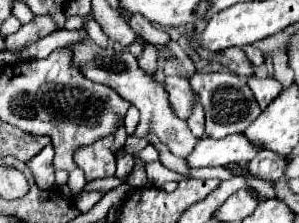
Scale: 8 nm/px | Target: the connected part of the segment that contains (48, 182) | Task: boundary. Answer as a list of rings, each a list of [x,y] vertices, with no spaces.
[[[50,143],[40,154],[36,154],[36,158],[32,158],[32,162],[28,162],[28,168],[34,174],[34,180],[36,180],[38,188],[42,188],[42,190],[50,190],[56,184],[52,158],[54,158],[54,148]]]

